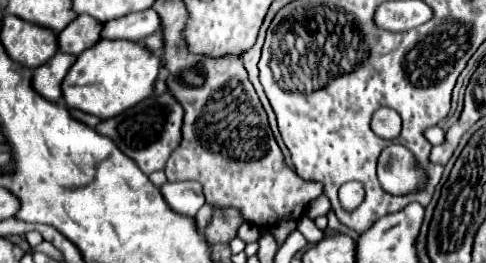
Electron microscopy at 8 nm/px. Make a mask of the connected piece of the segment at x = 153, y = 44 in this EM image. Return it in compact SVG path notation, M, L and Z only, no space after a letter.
M156 32L145 40L145 45L152 53L160 53L163 50L163 36L161 32Z

